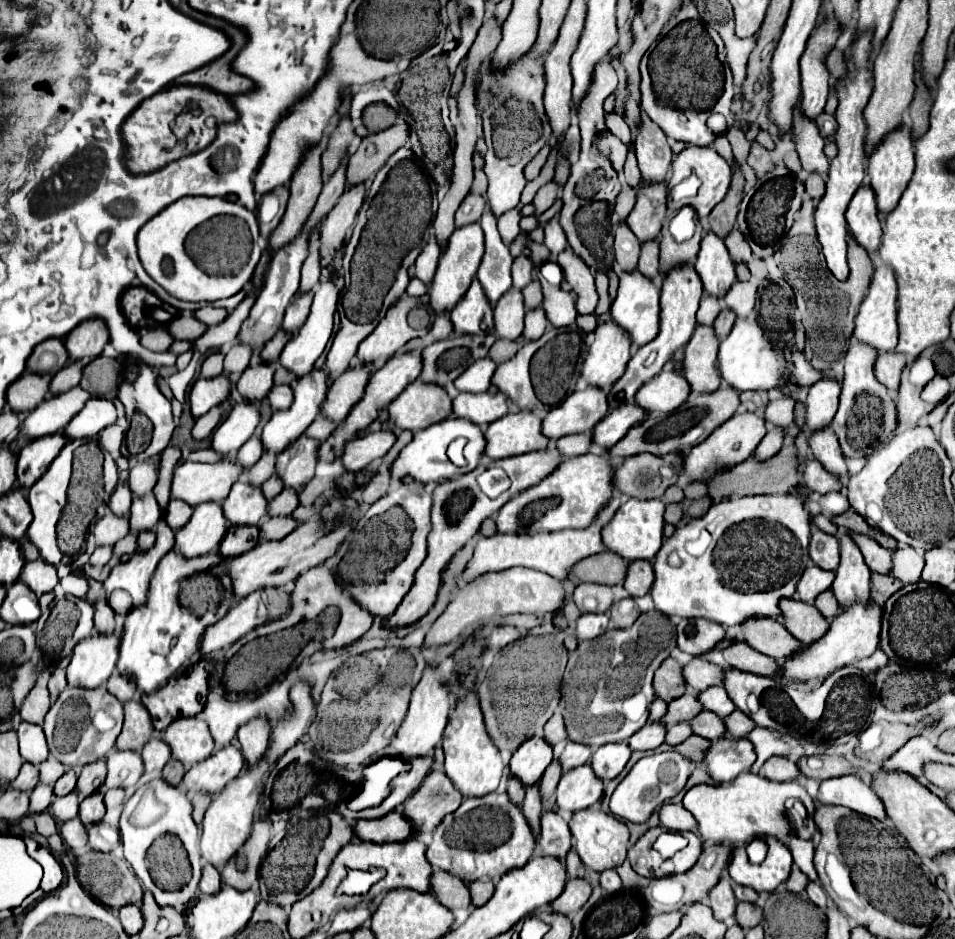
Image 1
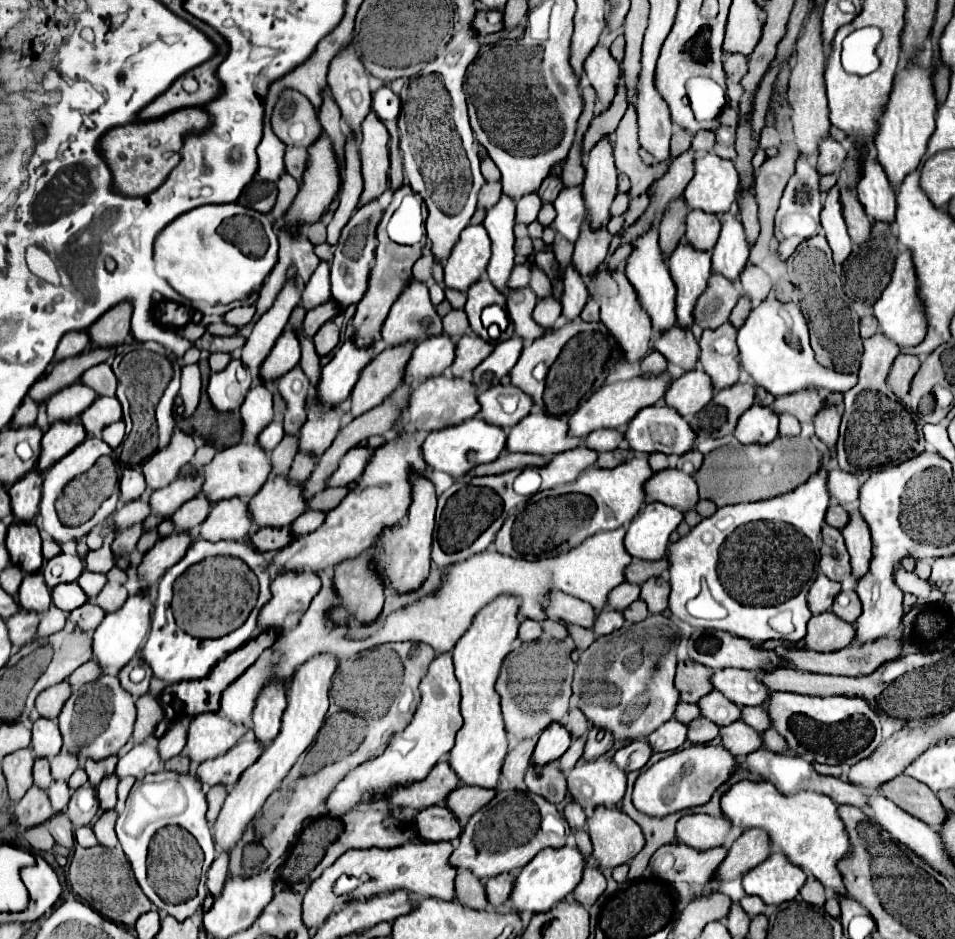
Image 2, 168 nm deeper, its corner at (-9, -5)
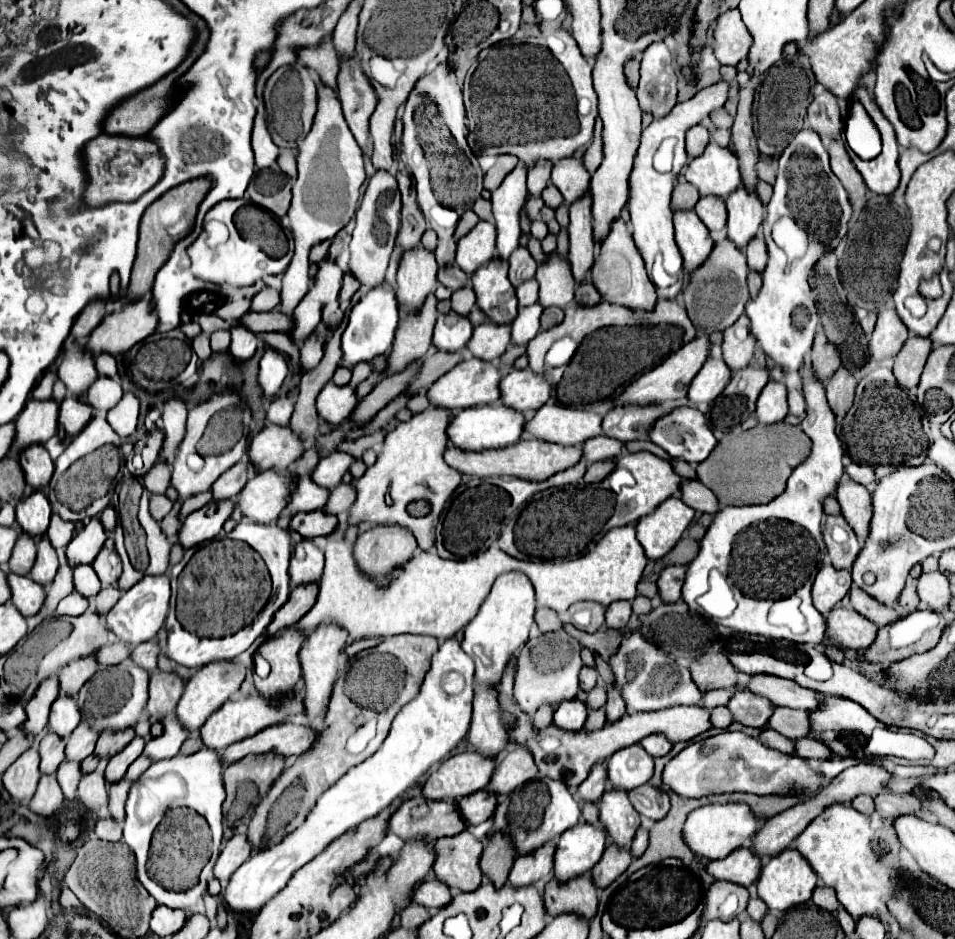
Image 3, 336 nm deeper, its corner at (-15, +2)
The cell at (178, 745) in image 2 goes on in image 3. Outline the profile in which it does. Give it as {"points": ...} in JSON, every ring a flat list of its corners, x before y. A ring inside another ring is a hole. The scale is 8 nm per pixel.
{"points":[[221,661,221,663,207,663,207,667,201,667,197,669,195,675,191,675,177,705,177,717,179,721,183,721,189,733,197,733,197,729,201,729,201,725,207,721,207,717,211,717,227,699,231,699,231,695,239,691,241,683,245,681,245,673,247,673,245,665,237,661]]}

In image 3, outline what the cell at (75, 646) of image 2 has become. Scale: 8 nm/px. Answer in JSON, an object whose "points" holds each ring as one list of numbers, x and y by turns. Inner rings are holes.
{"points":[[99,613,69,617,69,623,73,625,73,631,41,659,35,675,37,681,43,681,47,675,57,673,61,667,71,663,71,659,77,659,79,655,91,655,109,643,109,631]]}

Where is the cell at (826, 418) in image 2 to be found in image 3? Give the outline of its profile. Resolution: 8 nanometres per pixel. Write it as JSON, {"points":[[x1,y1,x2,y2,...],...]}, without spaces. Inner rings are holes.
{"points":[[837,369,827,381,825,385,827,399,837,417,845,415,851,409,853,397,855,397,855,385,857,385,857,379,847,369]]}

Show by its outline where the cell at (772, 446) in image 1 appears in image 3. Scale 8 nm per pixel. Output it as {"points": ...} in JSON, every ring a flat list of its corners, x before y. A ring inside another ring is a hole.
{"points":[[791,389,789,391,789,413,797,415,797,417,803,417,805,415,805,397,797,389]]}

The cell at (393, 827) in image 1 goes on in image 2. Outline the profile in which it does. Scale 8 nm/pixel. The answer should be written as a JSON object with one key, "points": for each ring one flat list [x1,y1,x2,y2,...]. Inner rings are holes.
{"points":[[429,806,413,816,413,828,423,842,449,842,461,832,459,822,441,806]]}

